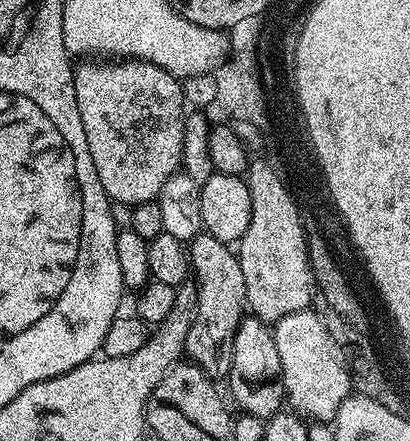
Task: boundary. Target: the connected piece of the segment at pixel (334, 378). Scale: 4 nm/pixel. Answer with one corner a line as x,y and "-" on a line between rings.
301,309
292,315
286,315
284,319
273,322
272,332
276,351
280,351
280,367
282,368
282,382
286,388
286,401
294,404
295,406
291,406
303,418
311,422
333,422
344,399
350,394
346,392
346,369
342,369
342,361
338,361
338,353
334,353
334,345
330,345
328,327
325,326
323,318
310,309

